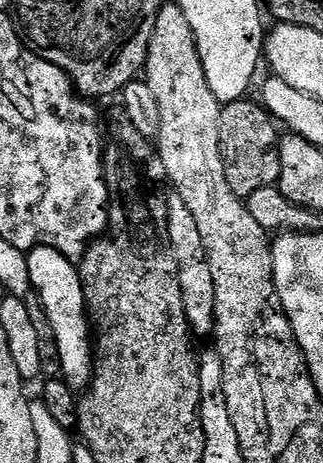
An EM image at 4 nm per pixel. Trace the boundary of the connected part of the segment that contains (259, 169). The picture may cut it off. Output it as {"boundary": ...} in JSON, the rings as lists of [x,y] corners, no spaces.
{"boundary":[[[249,100],[230,101],[221,110],[221,158],[225,164],[227,183],[231,183],[231,191],[235,191],[235,195],[242,199],[259,191],[259,187],[276,185],[281,177],[277,150],[278,126],[264,105]]]}

